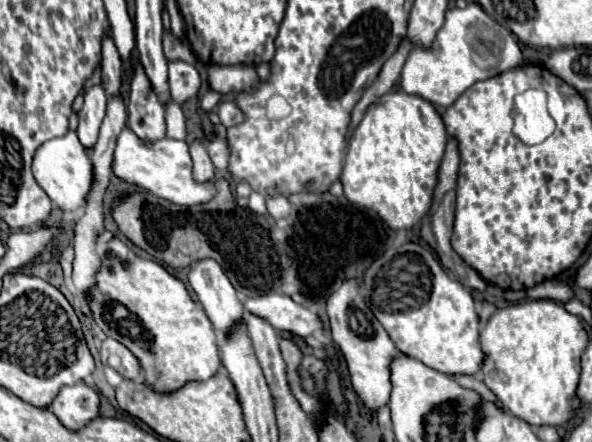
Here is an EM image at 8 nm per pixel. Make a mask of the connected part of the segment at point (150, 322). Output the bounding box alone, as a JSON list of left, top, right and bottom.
[92,259,222,393]

